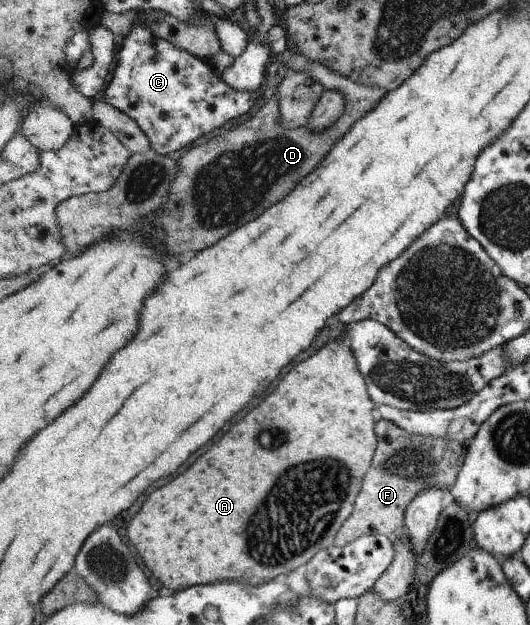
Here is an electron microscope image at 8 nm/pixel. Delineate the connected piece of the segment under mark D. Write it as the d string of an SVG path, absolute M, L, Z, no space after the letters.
M288 30L285 32L288 48L281 55L277 55L283 68L307 73L324 87L324 91L341 92L345 99L343 116L336 125L323 133L309 131L305 127L285 129L280 122L279 94L276 94L247 122L223 132L221 136L201 146L195 146L179 161L179 177L166 203L165 212L160 213L171 252L185 254L211 248L237 226L251 222L263 210L283 200L301 178L313 172L313 168L329 152L329 148L333 148L386 96L387 91L382 87L355 83L316 61L308 60L297 52L291 33Z

